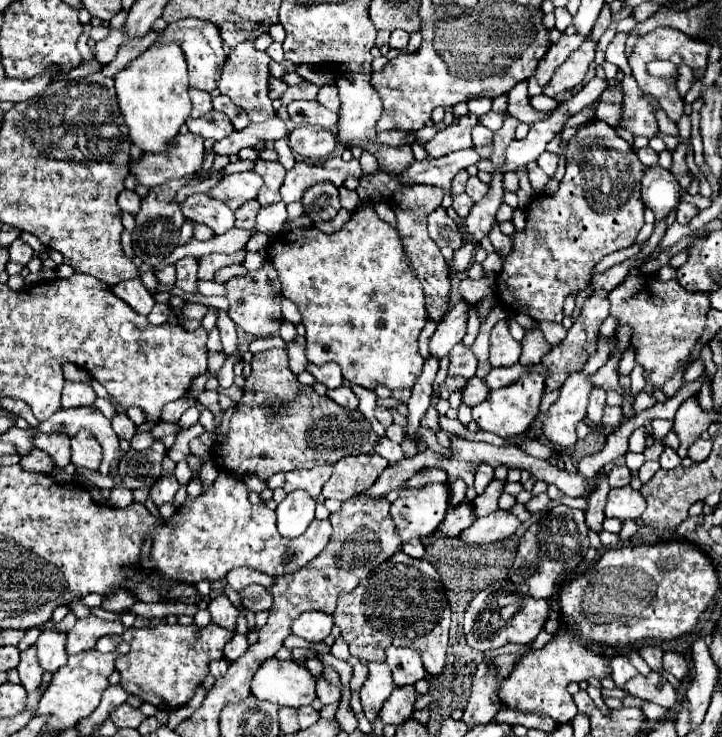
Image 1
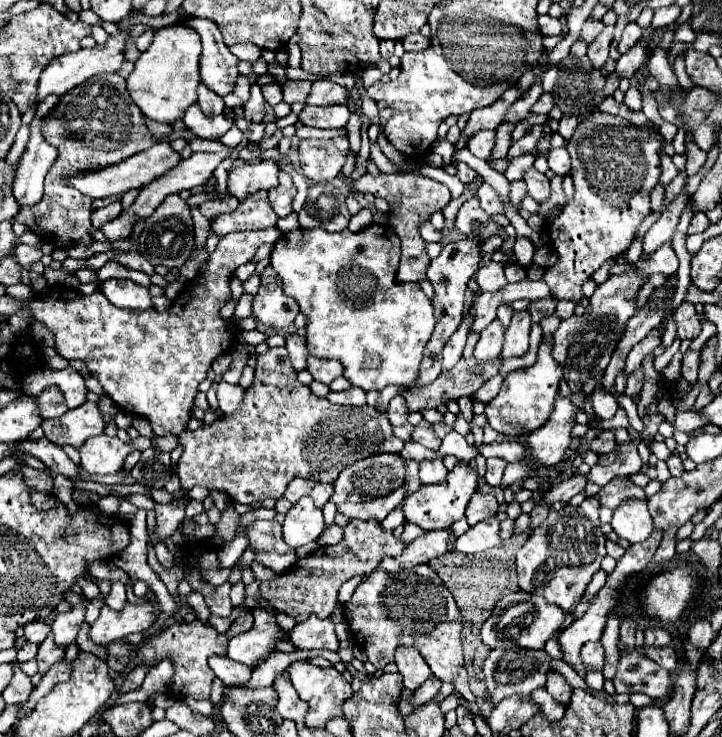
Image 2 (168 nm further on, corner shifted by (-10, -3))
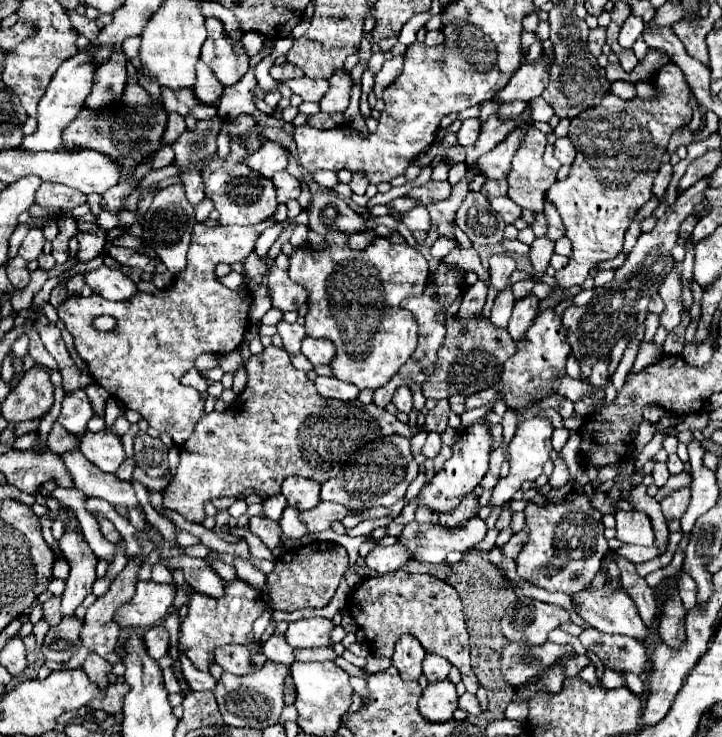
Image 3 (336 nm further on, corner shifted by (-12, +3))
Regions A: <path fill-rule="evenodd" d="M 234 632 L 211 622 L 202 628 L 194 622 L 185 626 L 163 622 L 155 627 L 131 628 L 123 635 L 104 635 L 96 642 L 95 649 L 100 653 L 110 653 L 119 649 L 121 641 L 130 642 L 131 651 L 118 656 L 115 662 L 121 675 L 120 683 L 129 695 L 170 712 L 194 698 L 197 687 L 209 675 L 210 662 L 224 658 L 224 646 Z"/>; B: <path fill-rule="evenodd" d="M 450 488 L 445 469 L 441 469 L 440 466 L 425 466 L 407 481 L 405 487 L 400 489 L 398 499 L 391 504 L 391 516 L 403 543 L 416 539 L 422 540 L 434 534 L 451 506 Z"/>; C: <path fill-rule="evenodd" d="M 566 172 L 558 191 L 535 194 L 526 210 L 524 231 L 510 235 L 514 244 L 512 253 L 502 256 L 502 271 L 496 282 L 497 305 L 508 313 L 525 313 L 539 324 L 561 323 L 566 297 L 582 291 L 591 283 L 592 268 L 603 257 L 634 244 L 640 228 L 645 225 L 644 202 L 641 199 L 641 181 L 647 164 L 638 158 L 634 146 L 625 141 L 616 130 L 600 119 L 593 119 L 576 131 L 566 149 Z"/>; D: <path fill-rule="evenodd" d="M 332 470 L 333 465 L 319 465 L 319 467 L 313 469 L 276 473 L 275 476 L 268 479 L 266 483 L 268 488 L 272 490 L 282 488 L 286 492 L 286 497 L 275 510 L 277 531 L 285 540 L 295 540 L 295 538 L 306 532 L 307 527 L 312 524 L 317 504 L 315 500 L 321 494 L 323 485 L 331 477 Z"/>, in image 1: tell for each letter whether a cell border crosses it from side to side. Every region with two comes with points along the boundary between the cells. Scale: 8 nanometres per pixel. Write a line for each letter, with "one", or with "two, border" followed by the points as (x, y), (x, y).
A: one
B: two, border (447, 483), (428, 483), (422, 486), (405, 487)
C: one
D: two, border (286, 494), (292, 490), (303, 489), (315, 499)

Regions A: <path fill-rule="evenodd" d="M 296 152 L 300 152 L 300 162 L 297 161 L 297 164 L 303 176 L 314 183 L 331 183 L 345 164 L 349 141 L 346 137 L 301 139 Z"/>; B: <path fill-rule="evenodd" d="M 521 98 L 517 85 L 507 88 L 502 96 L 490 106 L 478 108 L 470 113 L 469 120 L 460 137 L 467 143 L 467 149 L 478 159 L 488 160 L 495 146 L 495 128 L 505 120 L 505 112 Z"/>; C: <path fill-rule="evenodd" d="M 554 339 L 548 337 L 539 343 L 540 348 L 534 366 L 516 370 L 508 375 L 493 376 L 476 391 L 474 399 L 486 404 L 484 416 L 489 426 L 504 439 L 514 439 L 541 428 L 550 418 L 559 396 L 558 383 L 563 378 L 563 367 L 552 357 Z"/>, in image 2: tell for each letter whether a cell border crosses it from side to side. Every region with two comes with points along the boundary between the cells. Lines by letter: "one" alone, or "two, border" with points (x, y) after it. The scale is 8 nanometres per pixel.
A: one
B: two, border (494, 131), (484, 129), (475, 132), (467, 143)
C: two, border (504, 376), (498, 392), (486, 404)

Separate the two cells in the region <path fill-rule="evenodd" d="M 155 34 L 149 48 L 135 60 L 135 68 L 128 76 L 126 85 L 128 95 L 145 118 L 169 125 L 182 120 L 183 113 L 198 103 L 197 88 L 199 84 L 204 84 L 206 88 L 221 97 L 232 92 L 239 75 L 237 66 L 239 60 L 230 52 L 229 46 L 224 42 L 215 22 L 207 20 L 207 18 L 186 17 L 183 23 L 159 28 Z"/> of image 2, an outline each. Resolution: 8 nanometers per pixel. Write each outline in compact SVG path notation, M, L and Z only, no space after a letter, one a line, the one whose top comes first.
M186 17L183 24L194 29L201 38L201 84L216 92L218 96L227 96L232 92L239 75L237 56L230 52L220 29L212 20Z
M176 23L157 29L146 51L135 60L135 68L128 76L126 91L145 118L174 124L183 113L198 103L198 85L201 84L201 38L194 29Z

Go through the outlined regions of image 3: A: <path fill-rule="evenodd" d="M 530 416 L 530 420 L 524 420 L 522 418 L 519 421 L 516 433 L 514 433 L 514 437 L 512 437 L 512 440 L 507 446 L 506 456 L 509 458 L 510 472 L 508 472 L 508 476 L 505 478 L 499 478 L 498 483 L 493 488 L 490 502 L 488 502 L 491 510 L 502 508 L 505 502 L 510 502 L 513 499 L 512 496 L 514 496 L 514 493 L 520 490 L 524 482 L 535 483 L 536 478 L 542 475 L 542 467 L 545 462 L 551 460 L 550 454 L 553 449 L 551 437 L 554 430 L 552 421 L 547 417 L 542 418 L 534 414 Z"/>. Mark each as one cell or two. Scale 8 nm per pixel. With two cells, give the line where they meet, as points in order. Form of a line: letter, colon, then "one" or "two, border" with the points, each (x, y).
A: one

